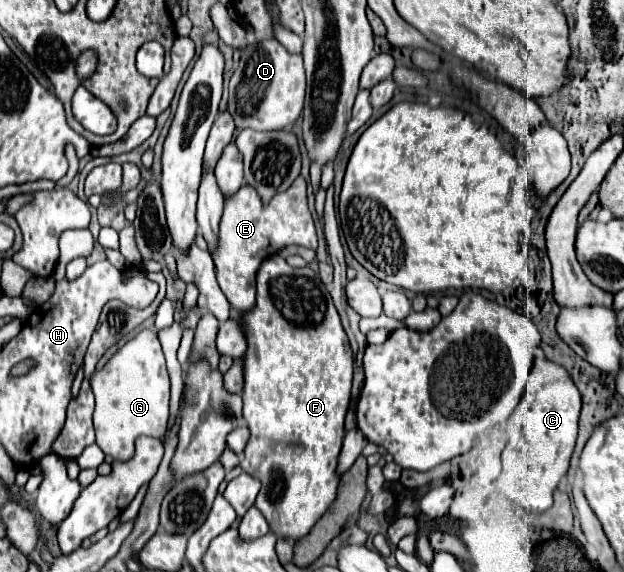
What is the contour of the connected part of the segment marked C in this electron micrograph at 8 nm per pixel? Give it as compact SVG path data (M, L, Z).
M536 359L526 393L506 423L508 443L502 451L502 473L498 477L500 491L526 511L542 513L552 505L552 493L568 471L576 443L580 405L580 391L568 371L560 363Z

